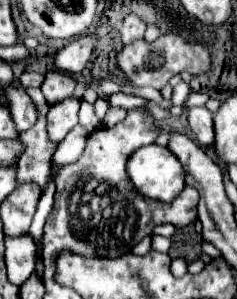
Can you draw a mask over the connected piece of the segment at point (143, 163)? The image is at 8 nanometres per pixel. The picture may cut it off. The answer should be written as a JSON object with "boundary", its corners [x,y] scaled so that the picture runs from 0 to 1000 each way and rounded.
{"boundary":[[[667,482],[599,488],[549,522],[540,589],[591,649],[684,676],[734,669],[785,622],[759,535]]]}

